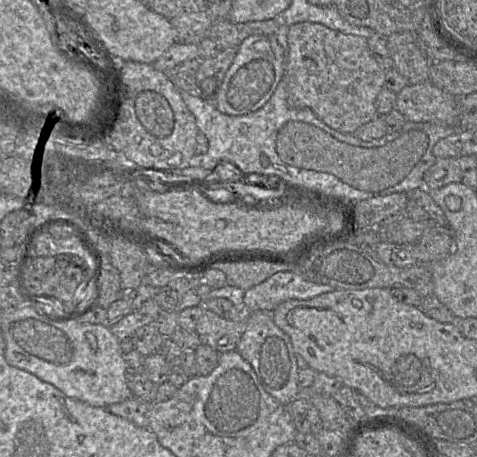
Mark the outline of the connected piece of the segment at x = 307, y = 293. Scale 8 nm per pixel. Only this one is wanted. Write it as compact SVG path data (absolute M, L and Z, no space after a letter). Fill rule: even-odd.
M281 271L246 290L243 300L247 313L273 311L288 299L306 300L333 290L332 286L309 282L293 271Z

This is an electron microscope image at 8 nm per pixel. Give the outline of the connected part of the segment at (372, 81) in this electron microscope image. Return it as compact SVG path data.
M299 22L287 32L288 62L285 66L287 101L294 108L309 108L321 121L341 133L355 130L377 116L375 100L384 87L385 70L372 57L367 39L332 30L313 22Z

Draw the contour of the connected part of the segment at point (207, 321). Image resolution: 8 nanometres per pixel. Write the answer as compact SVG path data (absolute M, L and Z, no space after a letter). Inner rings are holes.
M204 310L195 331L201 344L207 345L218 353L236 350L245 331L245 316L240 320L227 320L210 310Z

